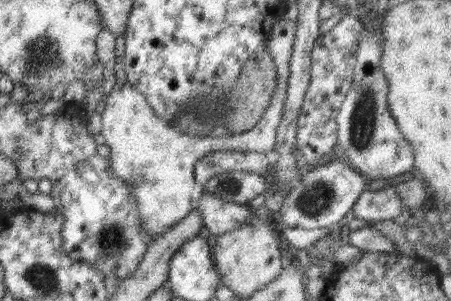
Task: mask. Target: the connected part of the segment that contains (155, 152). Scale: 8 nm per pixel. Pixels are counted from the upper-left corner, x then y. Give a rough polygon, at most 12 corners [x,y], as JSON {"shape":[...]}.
{"shape":[[295,35],[269,37],[278,75],[249,131],[193,136],[129,82],[106,95],[100,133],[150,241],[195,208],[209,152],[271,154]]}

